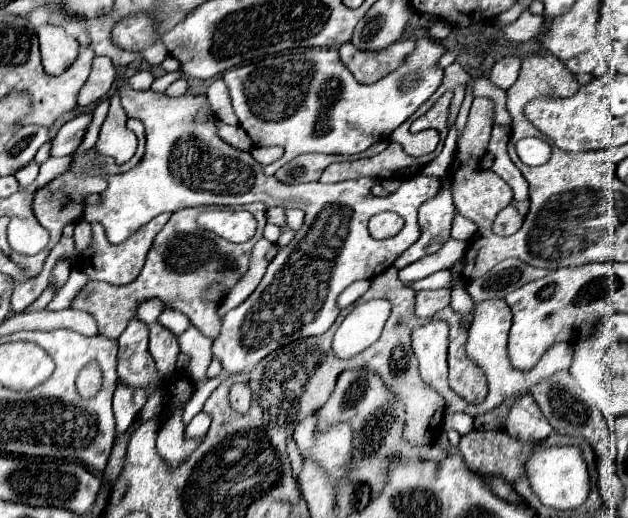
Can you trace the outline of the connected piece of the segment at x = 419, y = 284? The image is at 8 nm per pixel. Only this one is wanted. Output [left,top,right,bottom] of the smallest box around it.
[407,270,449,292]

